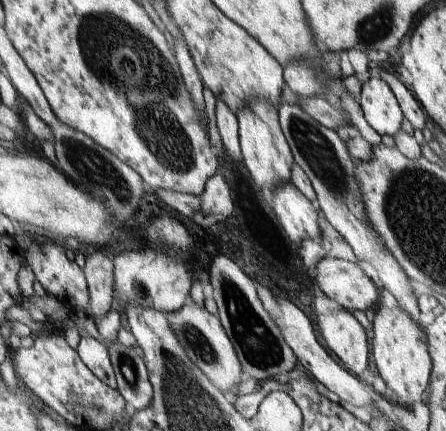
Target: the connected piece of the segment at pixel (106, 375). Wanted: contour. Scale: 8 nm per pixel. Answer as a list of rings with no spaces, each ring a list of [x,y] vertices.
[[[81,338],[76,352],[94,376],[110,388],[116,388],[117,380],[109,358],[107,343],[95,338]]]

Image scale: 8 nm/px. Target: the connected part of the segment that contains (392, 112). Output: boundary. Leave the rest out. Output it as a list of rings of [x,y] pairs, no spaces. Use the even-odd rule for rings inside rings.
[[[370,77],[362,83],[360,98],[368,124],[381,135],[394,137],[403,126],[404,115],[388,84],[381,77]]]

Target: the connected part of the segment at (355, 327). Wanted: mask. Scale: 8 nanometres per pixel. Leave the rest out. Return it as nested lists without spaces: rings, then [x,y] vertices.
[[[342,308],[317,316],[318,328],[322,338],[326,340],[326,348],[358,378],[368,368],[368,336],[360,322]]]

